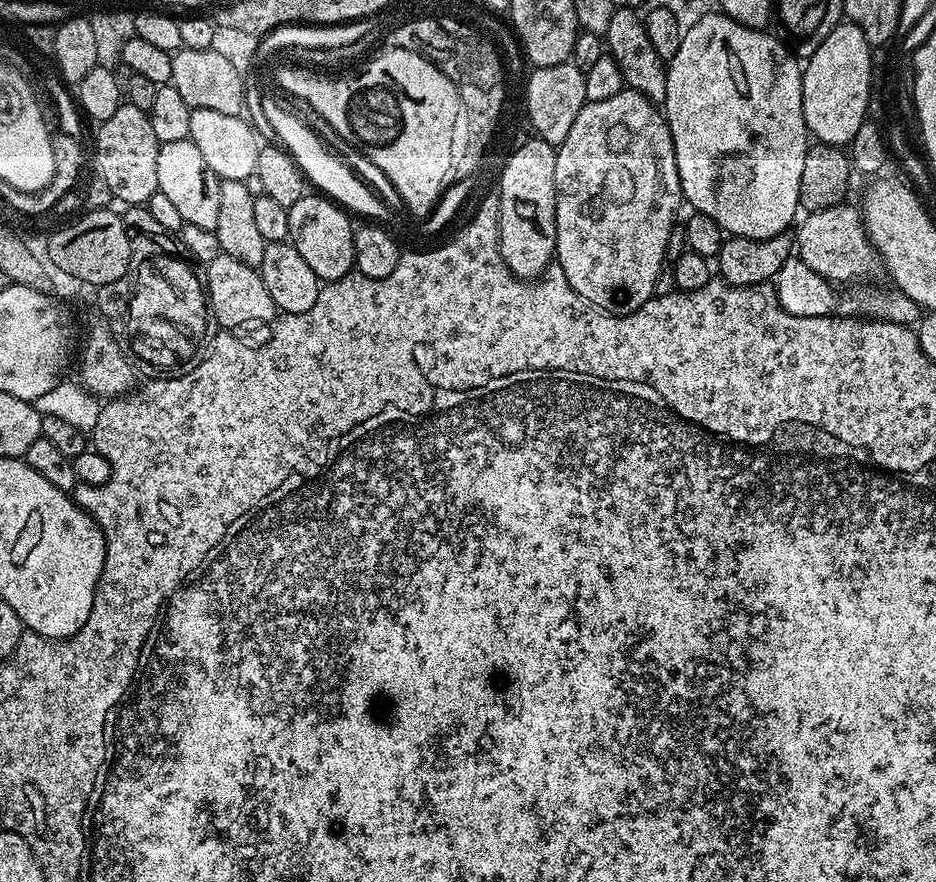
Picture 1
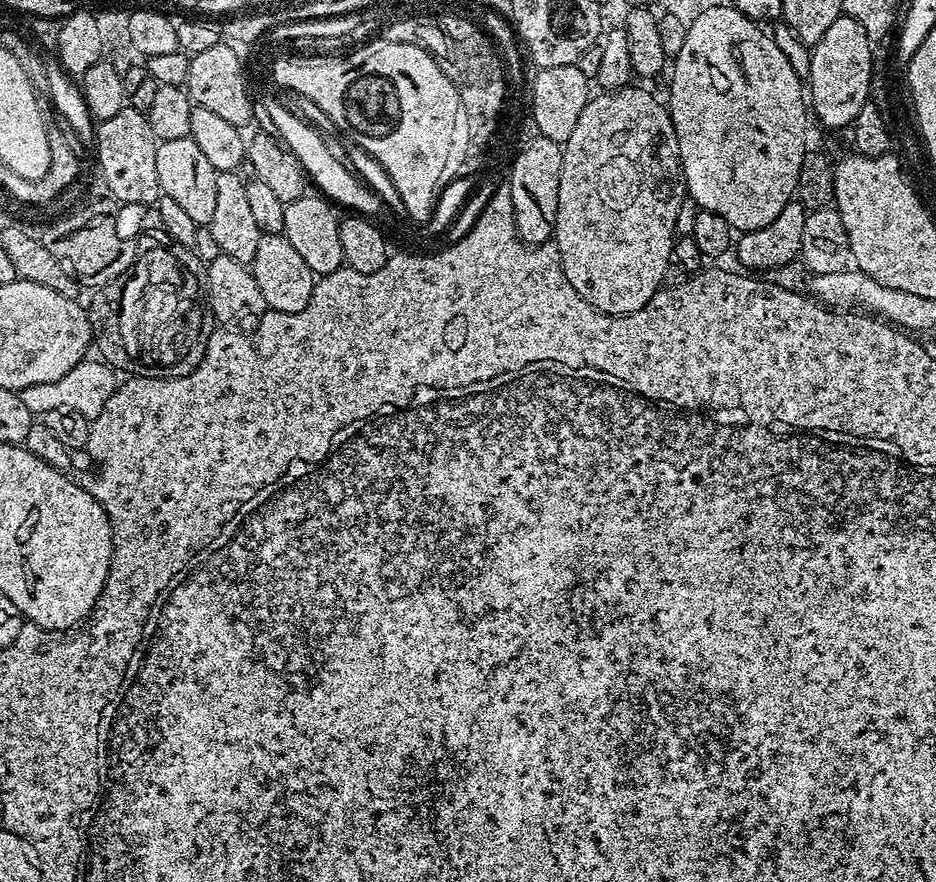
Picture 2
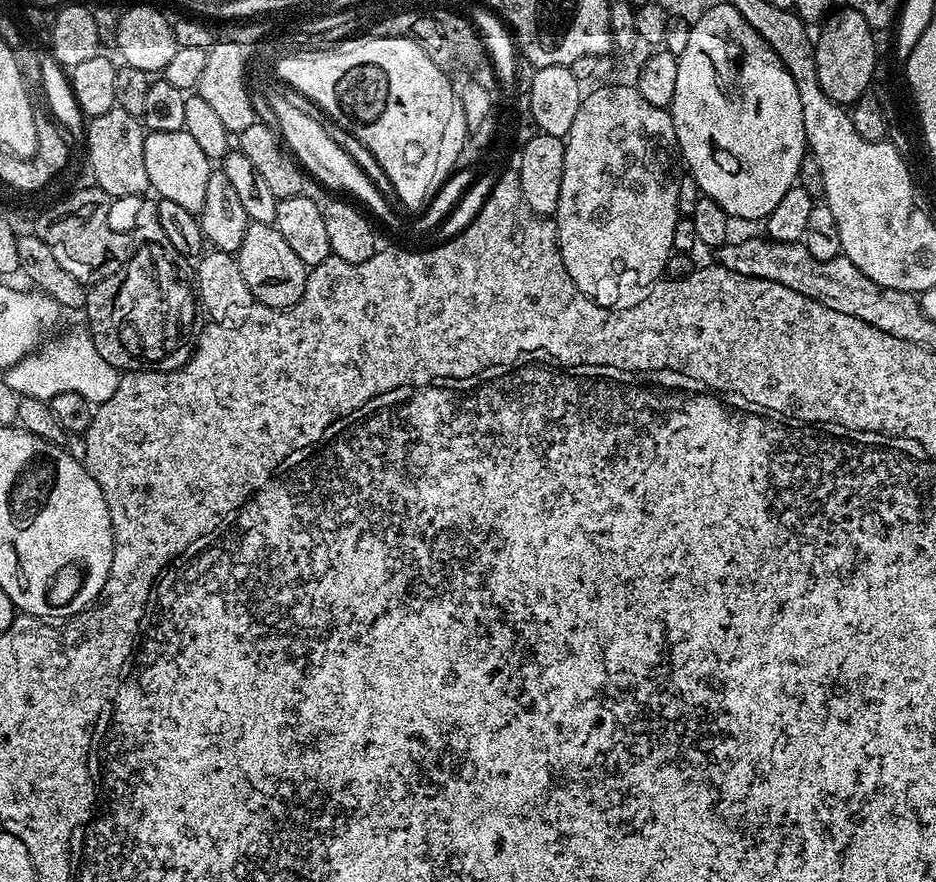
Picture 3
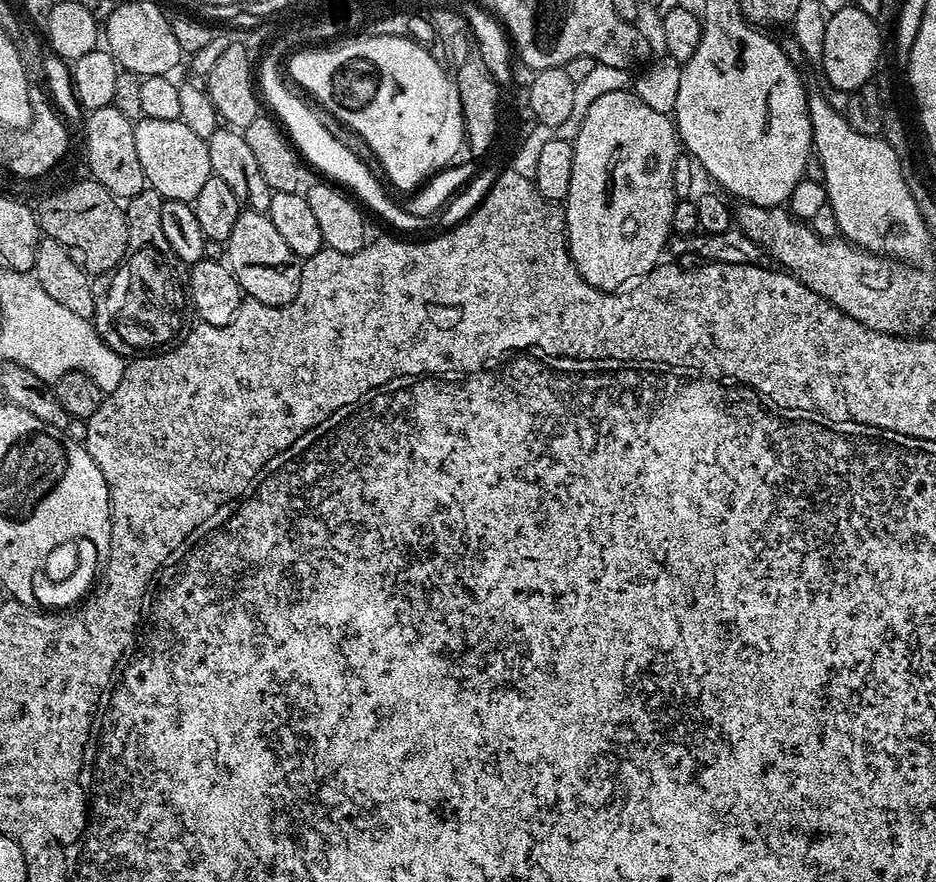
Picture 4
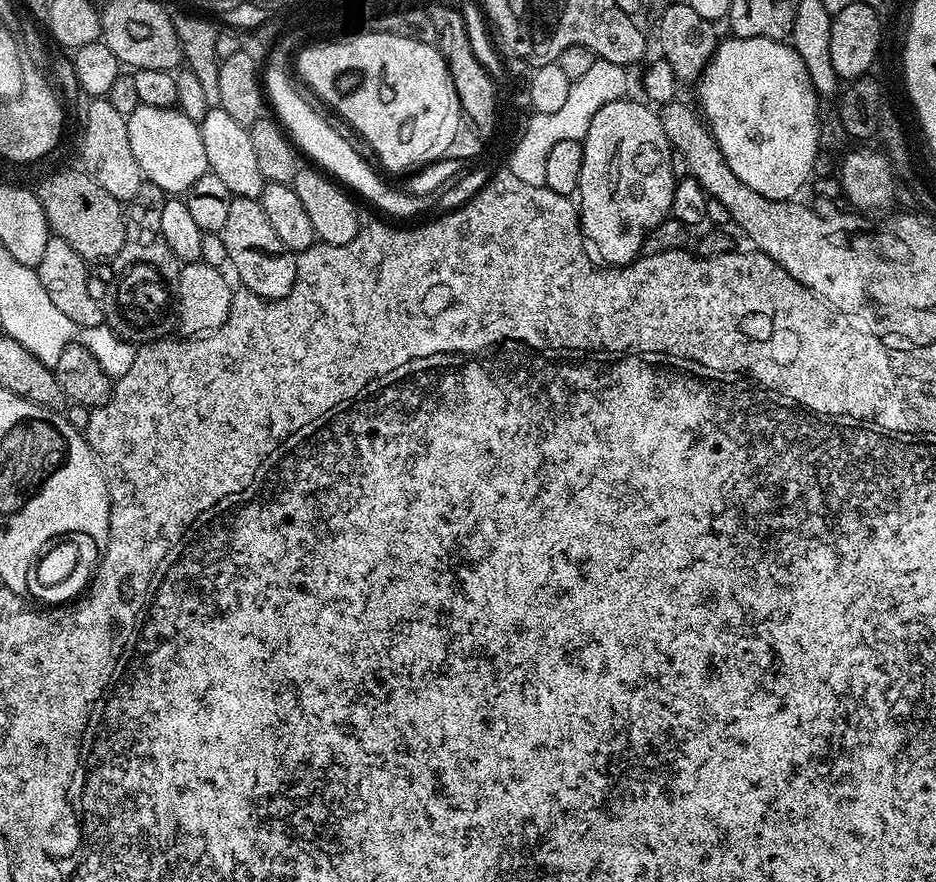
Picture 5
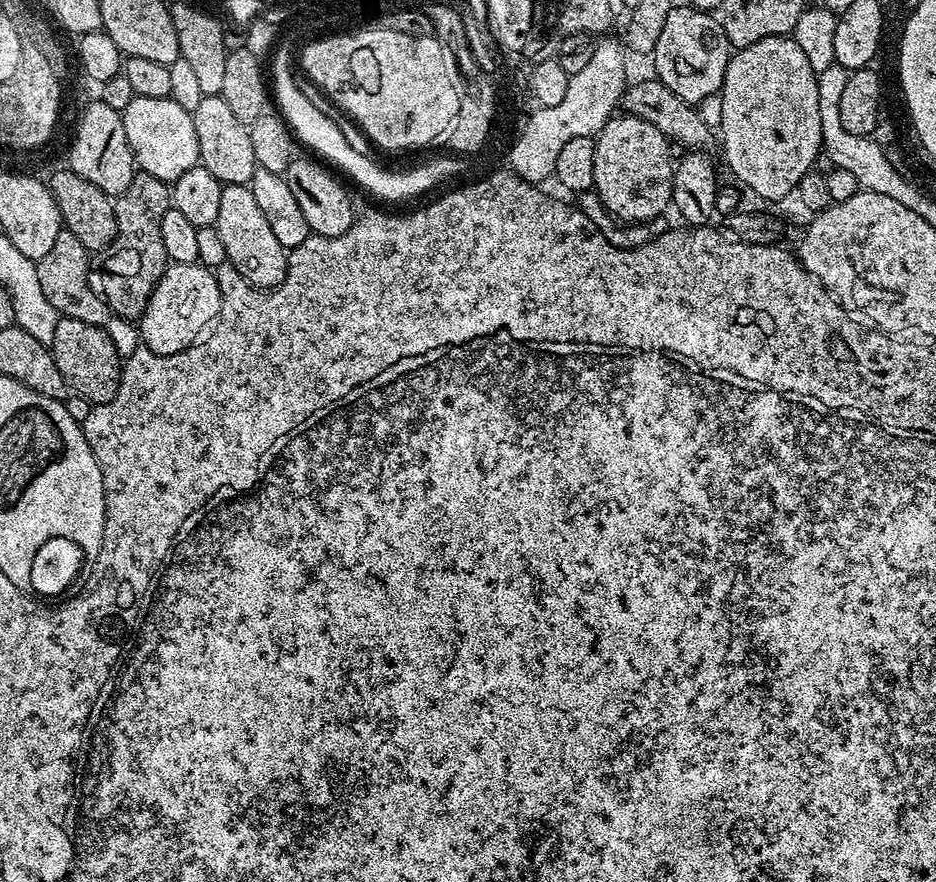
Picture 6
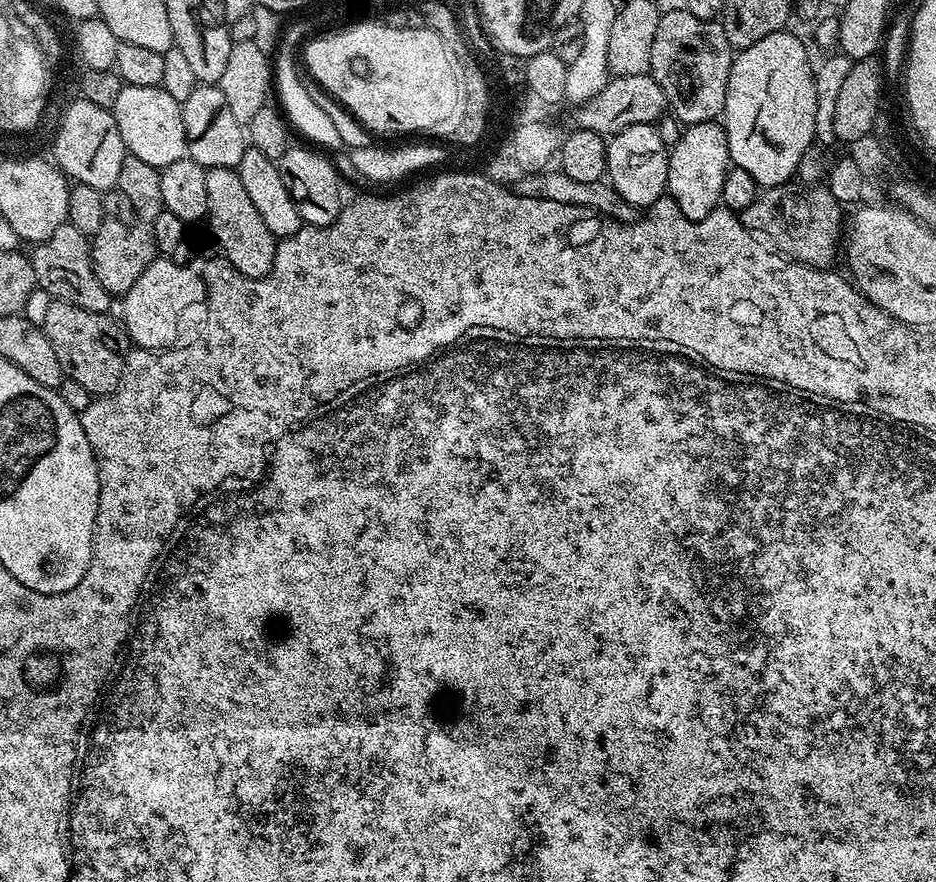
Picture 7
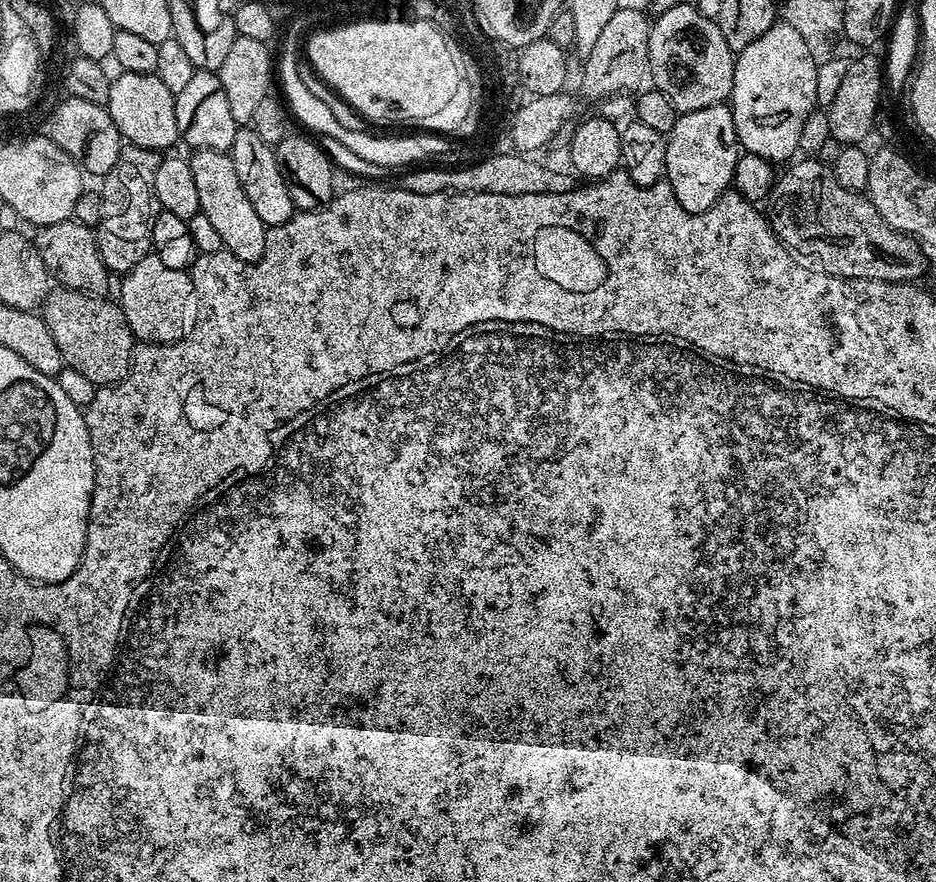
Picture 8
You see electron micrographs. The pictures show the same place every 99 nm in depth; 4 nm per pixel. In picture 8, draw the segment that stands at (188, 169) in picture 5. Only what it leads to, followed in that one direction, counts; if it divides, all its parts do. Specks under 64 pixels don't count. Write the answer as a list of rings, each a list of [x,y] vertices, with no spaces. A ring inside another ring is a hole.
[[[120,72],[117,77],[112,80],[106,107],[110,118],[114,118],[114,126],[118,126],[121,137],[129,144],[157,150],[168,150],[164,148],[177,143],[178,126],[174,118],[174,93],[166,90],[164,83],[154,74]]]

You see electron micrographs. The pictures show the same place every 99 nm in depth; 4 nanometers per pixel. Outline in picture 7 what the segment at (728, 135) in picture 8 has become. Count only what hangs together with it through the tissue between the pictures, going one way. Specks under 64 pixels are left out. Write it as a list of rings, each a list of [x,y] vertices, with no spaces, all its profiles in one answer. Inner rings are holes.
[[[716,122],[689,124],[668,154],[667,195],[671,196],[678,210],[686,214],[686,218],[706,218],[721,203],[720,195],[729,167],[728,139],[723,127]]]

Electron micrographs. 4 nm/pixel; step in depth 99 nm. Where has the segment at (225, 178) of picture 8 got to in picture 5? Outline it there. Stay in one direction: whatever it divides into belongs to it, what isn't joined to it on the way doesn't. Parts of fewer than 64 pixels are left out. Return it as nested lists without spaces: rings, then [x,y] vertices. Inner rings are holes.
[[[241,196],[232,199],[226,226],[219,232],[218,240],[224,243],[224,252],[243,287],[267,300],[281,300],[290,294],[296,277],[296,256],[274,234],[259,200]]]

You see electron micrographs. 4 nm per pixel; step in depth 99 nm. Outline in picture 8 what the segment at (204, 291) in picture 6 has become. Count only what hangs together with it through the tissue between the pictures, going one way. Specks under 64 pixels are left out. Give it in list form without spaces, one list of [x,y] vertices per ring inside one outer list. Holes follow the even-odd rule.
[[[154,254],[146,255],[142,258],[142,262],[138,262],[130,269],[129,272],[123,273],[120,284],[120,297],[118,303],[120,309],[124,312],[126,322],[130,326],[133,337],[137,341],[146,344],[174,344],[179,339],[180,333],[180,310],[187,304],[191,303],[194,298],[192,291],[192,278],[185,269],[179,268],[174,270],[170,266],[165,266],[162,258],[158,258]]]

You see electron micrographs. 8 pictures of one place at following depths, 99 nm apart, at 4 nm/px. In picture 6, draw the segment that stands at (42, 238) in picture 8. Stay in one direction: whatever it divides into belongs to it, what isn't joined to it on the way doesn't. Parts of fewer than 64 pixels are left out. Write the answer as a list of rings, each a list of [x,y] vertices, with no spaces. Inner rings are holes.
[[[67,230],[58,234],[54,247],[36,265],[38,270],[38,283],[42,285],[42,294],[46,294],[46,302],[54,306],[60,316],[78,318],[78,322],[107,325],[110,309],[103,295],[88,281],[88,259],[90,253],[87,248],[74,238]]]

